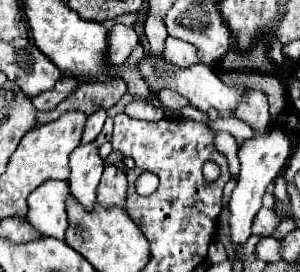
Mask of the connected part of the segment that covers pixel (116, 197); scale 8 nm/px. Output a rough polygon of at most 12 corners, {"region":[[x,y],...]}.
{"region":[[107,165],[97,187],[101,207],[125,209],[125,171]]}

